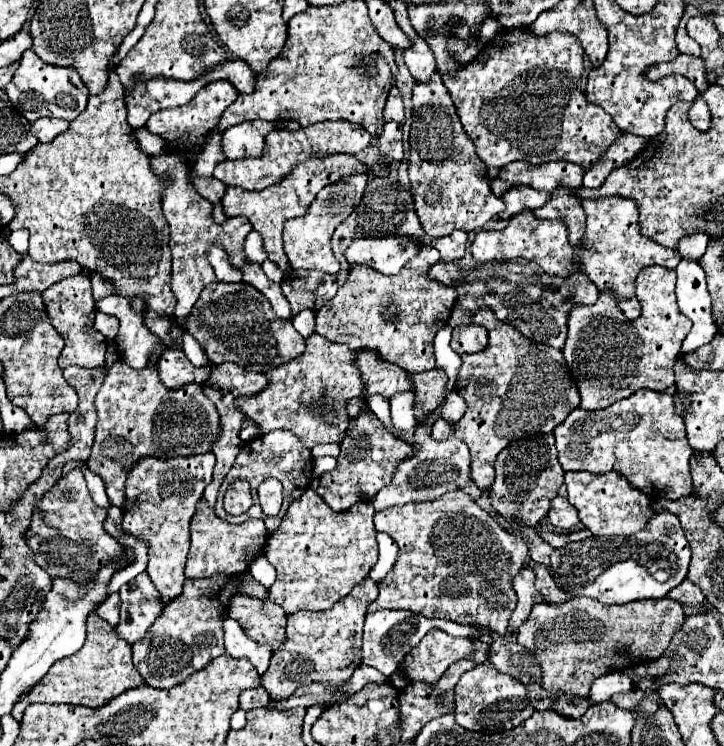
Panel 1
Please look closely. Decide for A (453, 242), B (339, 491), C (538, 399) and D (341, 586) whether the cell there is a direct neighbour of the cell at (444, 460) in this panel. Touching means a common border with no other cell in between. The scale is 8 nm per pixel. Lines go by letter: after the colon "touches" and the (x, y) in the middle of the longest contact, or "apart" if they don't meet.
A: apart
B: touches (393, 473)
C: touches (457, 439)
D: touches (372, 506)

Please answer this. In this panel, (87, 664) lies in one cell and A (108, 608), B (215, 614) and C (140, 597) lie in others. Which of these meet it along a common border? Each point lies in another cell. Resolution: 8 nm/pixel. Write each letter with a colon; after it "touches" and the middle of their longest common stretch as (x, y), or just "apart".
A: touches (104, 619)
B: touches (135, 666)
C: touches (119, 637)

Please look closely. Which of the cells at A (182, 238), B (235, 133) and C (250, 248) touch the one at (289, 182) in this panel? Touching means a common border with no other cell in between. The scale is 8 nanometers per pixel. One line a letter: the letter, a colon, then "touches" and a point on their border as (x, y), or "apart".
A: touches (243, 217)
B: apart
C: touches (262, 242)

